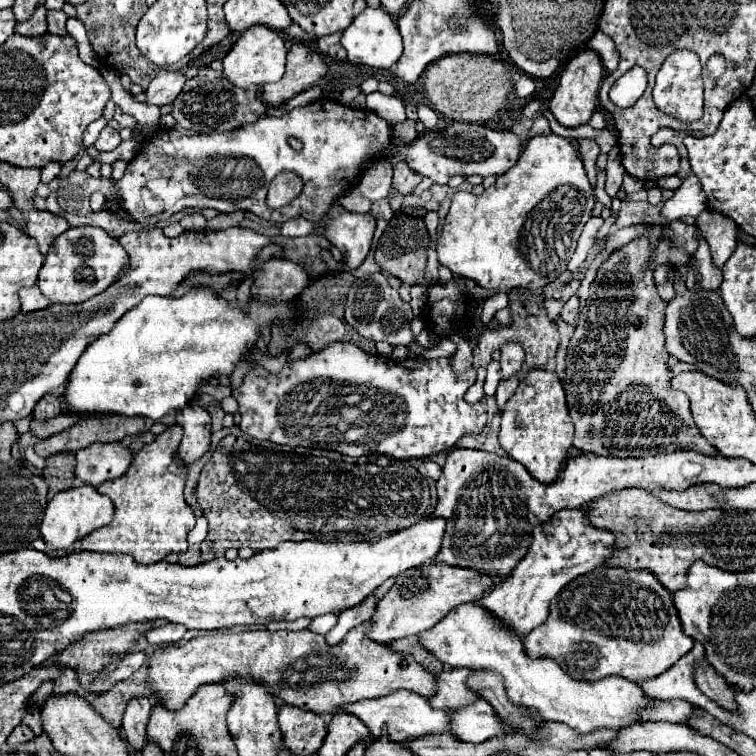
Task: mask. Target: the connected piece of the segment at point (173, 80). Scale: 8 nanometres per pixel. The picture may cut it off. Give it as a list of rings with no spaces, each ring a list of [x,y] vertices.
[[[161,70],[149,84],[149,88],[145,90],[147,96],[147,104],[155,104],[155,106],[163,106],[163,104],[171,104],[179,92],[183,90],[185,82],[189,78],[183,72],[169,72],[169,70]]]

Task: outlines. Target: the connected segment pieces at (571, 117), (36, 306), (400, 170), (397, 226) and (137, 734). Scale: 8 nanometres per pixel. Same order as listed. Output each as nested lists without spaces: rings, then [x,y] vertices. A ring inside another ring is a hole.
[[[583,50],[579,52],[563,70],[561,78],[559,78],[559,86],[549,102],[549,110],[553,112],[553,116],[557,118],[559,124],[563,126],[581,126],[587,124],[591,114],[597,108],[597,92],[599,92],[599,84],[603,78],[603,64],[597,52],[593,50]]]
[[[37,286],[31,288],[21,288],[19,290],[19,298],[21,298],[21,312],[33,312],[33,310],[43,310],[49,306],[47,296],[43,296],[39,292]]]
[[[399,162],[395,168],[393,168],[393,188],[397,192],[401,192],[403,196],[411,194],[415,190],[415,186],[421,182],[423,176],[419,176],[415,170],[407,168],[407,164]]]
[[[397,212],[389,220],[389,226],[383,232],[383,236],[379,238],[379,244],[377,244],[377,250],[375,250],[375,262],[381,266],[383,272],[399,278],[407,286],[423,284],[425,262],[427,262],[427,246],[429,246],[429,234],[427,234],[423,218],[413,218],[409,214]]]
[[[133,698],[127,704],[125,716],[123,716],[123,734],[125,740],[135,748],[135,752],[141,752],[141,748],[147,742],[147,720],[151,716],[151,702],[147,698]]]

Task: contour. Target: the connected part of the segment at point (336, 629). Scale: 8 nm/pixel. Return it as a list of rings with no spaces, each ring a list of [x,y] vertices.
[[[369,596],[365,602],[361,602],[359,606],[353,606],[353,608],[349,608],[349,610],[343,610],[339,616],[337,616],[337,624],[325,634],[325,642],[331,646],[331,644],[339,644],[339,640],[343,640],[343,636],[351,630],[351,628],[355,628],[355,626],[359,626],[359,624],[363,624],[365,620],[369,620],[371,618],[371,612],[373,612],[373,608],[375,608],[375,600],[377,598],[373,598],[373,596]]]

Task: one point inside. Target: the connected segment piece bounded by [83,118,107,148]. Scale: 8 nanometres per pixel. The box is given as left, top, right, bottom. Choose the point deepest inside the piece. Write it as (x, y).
(94, 128)

